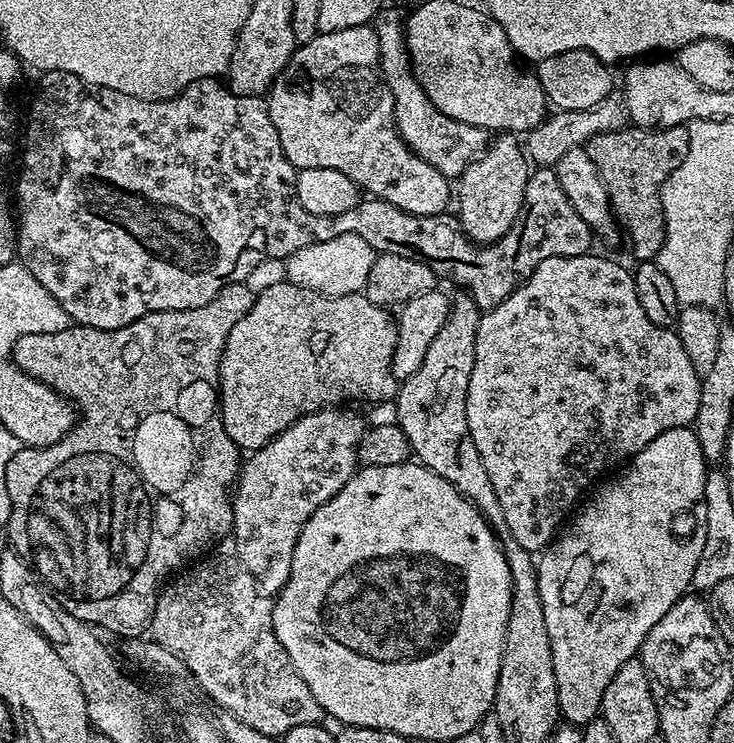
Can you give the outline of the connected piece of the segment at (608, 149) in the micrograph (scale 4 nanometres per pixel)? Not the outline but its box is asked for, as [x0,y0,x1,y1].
[586,126,687,261]

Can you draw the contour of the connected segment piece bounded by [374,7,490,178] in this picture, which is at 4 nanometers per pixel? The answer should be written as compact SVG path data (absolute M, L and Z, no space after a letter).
M387 8L377 12L374 27L378 34L380 75L388 83L388 89L394 98L396 128L408 149L418 158L422 158L422 162L430 162L430 166L434 166L438 174L458 178L489 147L490 133L486 128L470 126L466 122L450 118L434 106L434 102L426 94L426 90L422 90L412 72L408 47L404 45L405 17L402 12L400 16L398 9Z

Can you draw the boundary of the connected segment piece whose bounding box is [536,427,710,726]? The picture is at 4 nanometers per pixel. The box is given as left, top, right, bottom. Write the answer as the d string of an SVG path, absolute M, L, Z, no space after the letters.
M691 427L675 428L658 434L654 442L650 442L638 455L631 457L623 468L624 473L617 480L610 481L605 488L600 488L592 497L591 495L587 497L588 505L584 509L581 507L567 521L563 531L539 553L536 566L538 590L546 618L546 634L550 634L550 650L554 658L554 682L558 682L560 714L567 723L577 726L589 724L590 721L600 716L602 694L606 694L606 686L610 686L610 678L614 678L614 674L622 670L624 663L639 653L640 647L644 645L646 634L650 634L652 627L662 622L662 614L666 614L666 610L670 610L670 606L674 606L674 602L678 602L692 588L694 570L698 566L702 548L706 543L707 516L704 483L707 482L710 468L702 454L702 446L698 446L698 438Z

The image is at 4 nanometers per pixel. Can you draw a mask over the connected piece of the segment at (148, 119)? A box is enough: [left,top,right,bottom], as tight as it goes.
[14,72,594,330]

